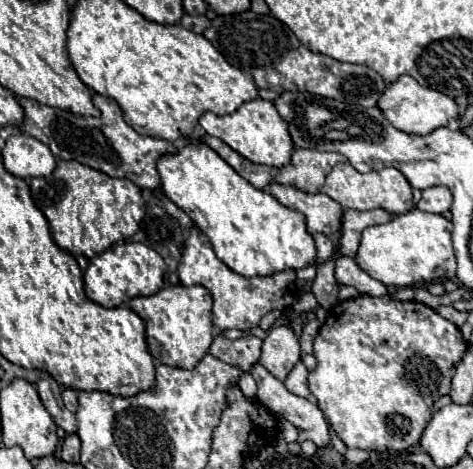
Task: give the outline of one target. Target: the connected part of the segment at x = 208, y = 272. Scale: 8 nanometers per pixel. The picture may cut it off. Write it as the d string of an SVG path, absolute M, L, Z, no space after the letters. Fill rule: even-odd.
M197 227L191 229L185 241L185 251L183 251L183 259L179 263L177 275L183 285L203 285L205 289L209 289L213 297L213 325L219 327L221 331L225 329L249 331L257 327L261 317L267 315L269 311L275 311L275 309L281 311L293 305L297 295L295 269L283 269L267 277L243 277L231 271L221 259L217 259L209 243L209 237L201 233Z

